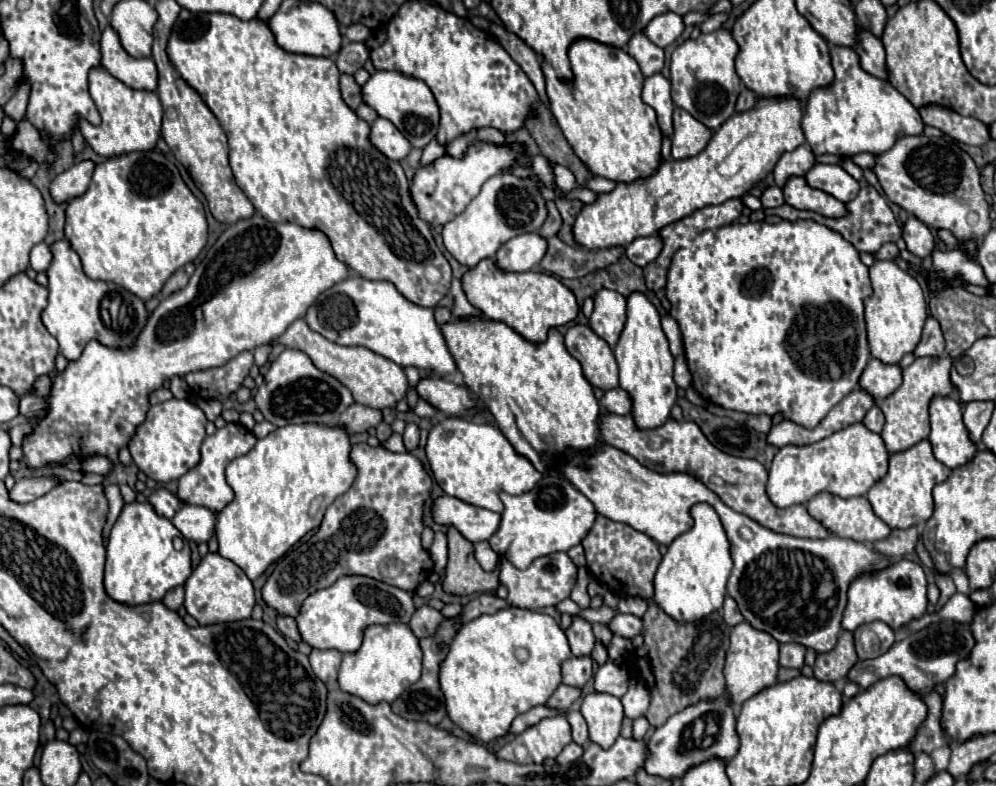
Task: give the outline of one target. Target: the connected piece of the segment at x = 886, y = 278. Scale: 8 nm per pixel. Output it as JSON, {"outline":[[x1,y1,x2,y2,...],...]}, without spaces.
{"outline":[[875,260,869,268,873,294,865,298,865,322,871,356,883,364,897,364,905,354,913,352,921,340,921,330,927,318,927,304,919,282,893,260]]}

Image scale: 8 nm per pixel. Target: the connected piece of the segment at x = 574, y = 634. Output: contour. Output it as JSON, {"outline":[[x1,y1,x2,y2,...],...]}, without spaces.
{"outline":[[573,618,573,624,571,624,571,628,565,630,565,634,569,638,569,646,573,650,573,656,591,656,595,636,593,636,591,624,587,620]]}

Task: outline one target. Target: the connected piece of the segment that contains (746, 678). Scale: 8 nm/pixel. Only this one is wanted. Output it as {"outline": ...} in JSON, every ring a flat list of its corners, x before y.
{"outline":[[747,620,739,622,731,630,731,646,725,662,725,680,727,680,727,692,733,700,733,706,741,706,747,698,755,696,763,688,773,686,777,682,779,646,781,644,769,632,753,628]]}

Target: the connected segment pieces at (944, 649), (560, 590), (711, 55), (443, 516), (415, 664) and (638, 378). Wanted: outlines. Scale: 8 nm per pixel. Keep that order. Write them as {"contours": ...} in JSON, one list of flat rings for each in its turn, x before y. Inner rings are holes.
{"contours":[[[937,622,937,624,931,624,923,630,919,630,919,632,911,632,903,640,895,642,883,656,879,656,879,670,877,672,869,672,869,670,861,672,857,668,851,668,847,678,851,682,859,684,859,688,863,686,863,690,867,690,871,684,875,684,881,678,899,676,911,692,925,696,925,694,933,692,935,686,947,682,955,674,955,664,959,660,969,658,973,646,975,646,975,638,973,638,967,624]],[[565,552,541,556,533,560,533,564,525,570,515,568,505,556,499,556,499,582,507,586,509,590,507,594,509,606,519,606,519,608,529,608,529,610,555,606,571,594,575,580,577,580,577,566,571,562,571,558]],[[715,30,711,34,699,34,699,38,689,38,681,46,675,48,671,56,671,96,675,106,687,110,693,118,701,120,711,130,717,130,733,112,735,102,741,92,741,80,735,72,735,56,737,56,737,42,733,40,729,30]],[[441,496,433,504,433,518,437,524,453,524,467,540,489,540,501,522,501,514,487,508,477,508,453,496]],[[403,622,391,624,371,624,363,632,363,642,357,652,343,654,343,662,339,668,339,688,345,692,353,692,363,700,377,704,381,700,393,702,401,696,409,684,415,684,421,676,421,648,419,640]],[[631,292,627,296,627,322,613,348,619,364,619,386,629,392,633,400,633,418,639,428,661,426,677,400,677,384,673,382,673,354,667,336,661,328,661,316,645,292]]]}

